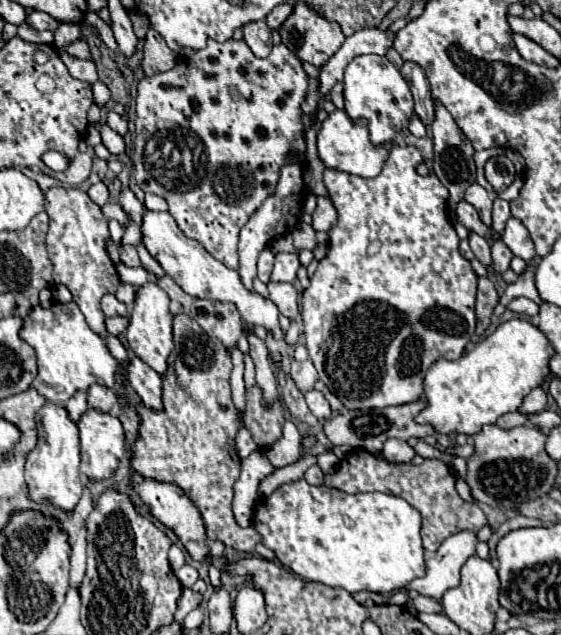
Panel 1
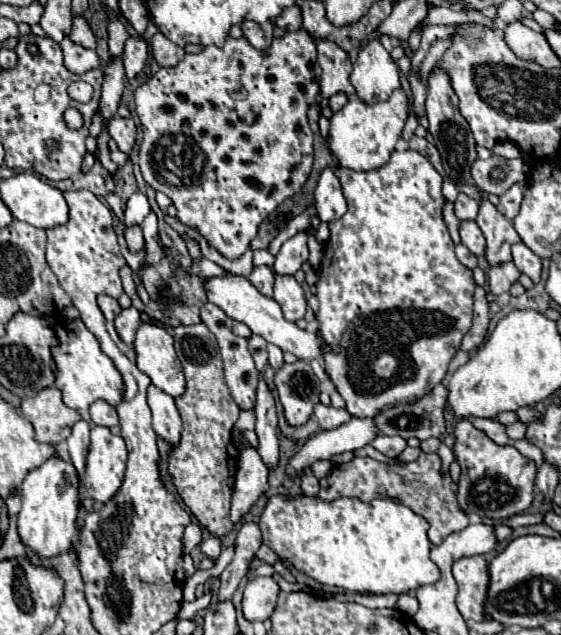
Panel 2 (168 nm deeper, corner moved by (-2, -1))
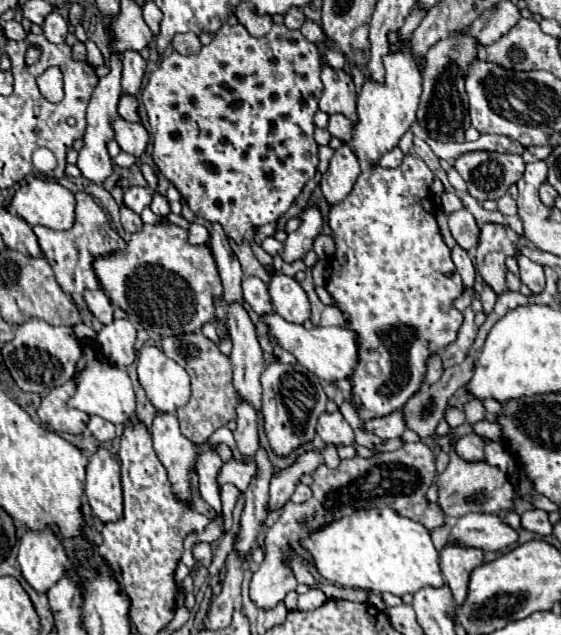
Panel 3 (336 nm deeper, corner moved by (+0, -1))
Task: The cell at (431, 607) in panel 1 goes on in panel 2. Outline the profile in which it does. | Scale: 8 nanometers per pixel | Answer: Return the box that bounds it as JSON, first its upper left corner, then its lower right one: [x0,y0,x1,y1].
[395,595,419,617]

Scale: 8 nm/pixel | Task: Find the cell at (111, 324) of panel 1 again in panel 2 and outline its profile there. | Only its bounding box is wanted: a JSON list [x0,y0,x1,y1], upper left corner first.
[115,307,141,345]

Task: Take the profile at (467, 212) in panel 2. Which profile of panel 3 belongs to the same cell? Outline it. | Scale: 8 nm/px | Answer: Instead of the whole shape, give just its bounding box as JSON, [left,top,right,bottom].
[441,193,463,213]

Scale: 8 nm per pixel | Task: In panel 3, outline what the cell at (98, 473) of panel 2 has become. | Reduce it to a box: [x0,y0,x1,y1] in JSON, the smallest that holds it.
[85,449,123,523]

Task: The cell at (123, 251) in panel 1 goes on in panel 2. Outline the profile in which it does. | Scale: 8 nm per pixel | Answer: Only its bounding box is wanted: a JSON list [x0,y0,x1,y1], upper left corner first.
[125,225,143,253]

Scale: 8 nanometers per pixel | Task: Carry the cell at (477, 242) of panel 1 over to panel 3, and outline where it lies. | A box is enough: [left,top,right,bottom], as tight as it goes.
[449,209,479,255]

